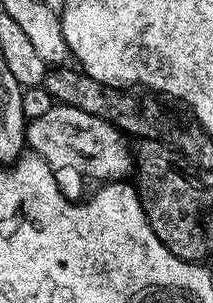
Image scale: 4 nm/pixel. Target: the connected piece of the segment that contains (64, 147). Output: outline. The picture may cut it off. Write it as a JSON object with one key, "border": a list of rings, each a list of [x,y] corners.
{"border":[[[55,103],[48,114],[29,121],[26,125],[29,151],[53,168],[58,186],[67,194],[82,188],[82,176],[97,182],[122,182],[135,171],[136,156],[126,143],[127,137],[106,120],[96,118],[76,106]]]}

